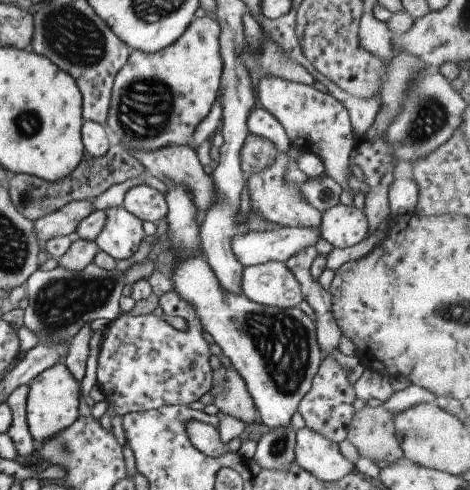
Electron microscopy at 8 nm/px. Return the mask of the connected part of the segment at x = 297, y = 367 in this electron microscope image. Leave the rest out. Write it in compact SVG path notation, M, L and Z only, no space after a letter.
M174 185L174 187L168 188L165 198L169 207L166 221L170 225L165 237L168 238L170 251L174 251L178 257L178 263L172 269L172 277L170 278L174 291L188 305L194 307L204 329L212 335L212 339L221 347L223 354L230 359L240 377L246 382L246 387L257 409L258 420L270 429L290 426L290 419L296 413L302 397L306 395L307 391L310 391L312 379L314 379L322 360L322 351L318 345L314 320L298 306L278 309L277 307L258 305L258 303L250 301L244 294L234 295L234 293L228 293L226 289L222 289L208 260L202 257L201 227L198 225L199 211L198 207L194 205L194 193L190 193L186 189L186 185Z

